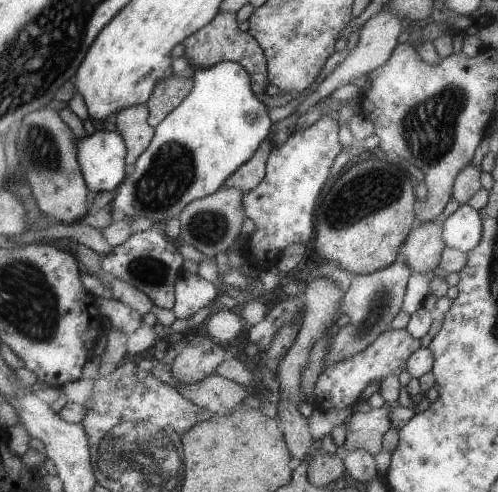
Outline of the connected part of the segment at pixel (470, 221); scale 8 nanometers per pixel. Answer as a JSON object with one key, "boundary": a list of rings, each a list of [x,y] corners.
{"boundary":[[[459,205],[458,208],[442,220],[441,240],[445,247],[459,252],[467,252],[479,242],[481,220],[478,210],[469,205]]]}

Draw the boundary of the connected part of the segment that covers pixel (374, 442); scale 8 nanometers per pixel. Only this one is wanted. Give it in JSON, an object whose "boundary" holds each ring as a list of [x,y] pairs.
{"boundary":[[[372,408],[369,412],[353,412],[344,425],[344,450],[365,450],[375,456],[381,450],[381,438],[389,428],[389,412],[385,408]]]}

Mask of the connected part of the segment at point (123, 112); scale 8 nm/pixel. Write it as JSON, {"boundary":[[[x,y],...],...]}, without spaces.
{"boundary":[[[145,104],[127,106],[115,113],[116,131],[127,147],[125,164],[135,164],[137,157],[148,148],[155,133],[148,123],[148,107]]]}

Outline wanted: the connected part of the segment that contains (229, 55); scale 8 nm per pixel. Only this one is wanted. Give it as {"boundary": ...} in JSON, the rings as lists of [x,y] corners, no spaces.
{"boundary":[[[235,12],[216,14],[207,25],[202,26],[198,31],[184,38],[181,42],[184,47],[183,57],[187,60],[190,68],[194,70],[209,68],[210,65],[216,65],[223,61],[236,62],[251,75],[253,90],[258,89],[261,94],[265,94],[267,84],[261,84],[259,87],[259,76],[268,76],[268,74],[265,74],[266,58],[263,58],[264,52],[261,52],[261,48],[257,46],[257,41],[252,35],[247,32],[245,34],[239,32],[239,28],[237,28],[237,24],[233,20],[233,14]]]}

